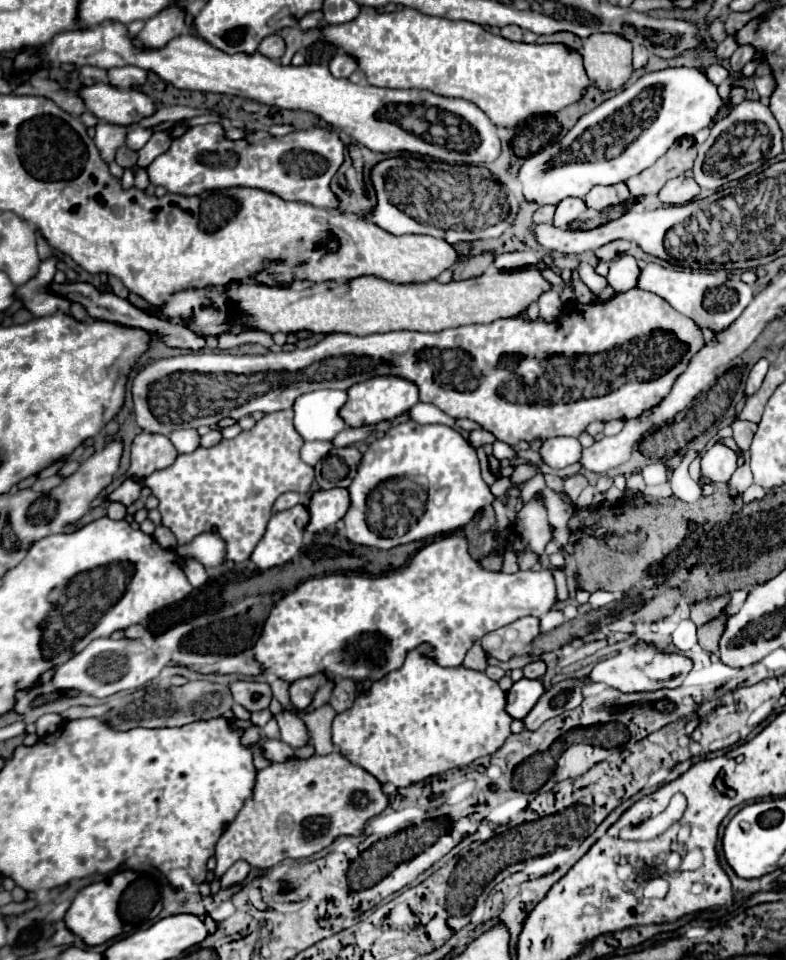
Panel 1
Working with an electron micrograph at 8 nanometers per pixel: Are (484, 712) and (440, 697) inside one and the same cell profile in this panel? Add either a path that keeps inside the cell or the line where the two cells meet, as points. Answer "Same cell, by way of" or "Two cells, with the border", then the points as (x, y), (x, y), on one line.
Same cell, by way of (461, 708)

